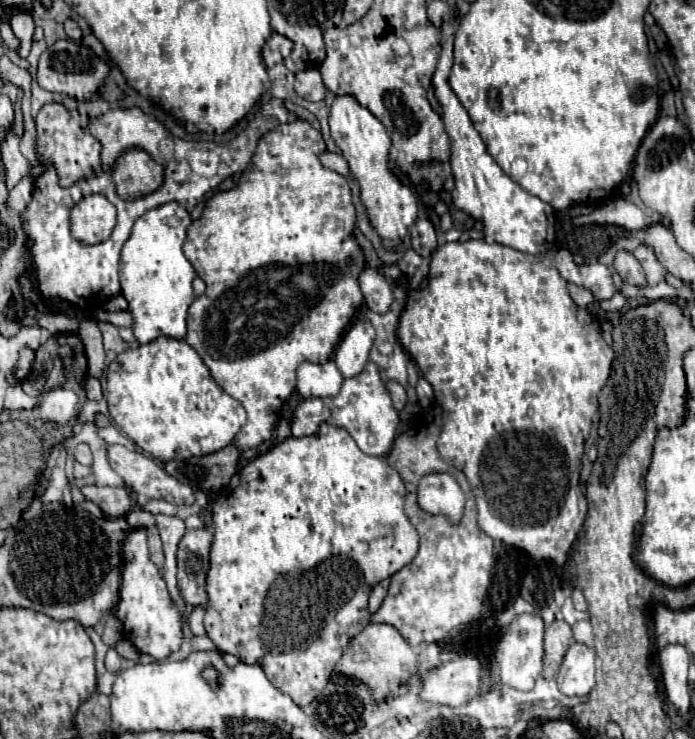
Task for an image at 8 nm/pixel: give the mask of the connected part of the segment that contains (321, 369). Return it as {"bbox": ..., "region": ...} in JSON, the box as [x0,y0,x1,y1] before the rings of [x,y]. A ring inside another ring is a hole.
{"bbox":[298,359,342,397],"region":[[[334,359],[324,365],[302,363],[298,367],[298,393],[302,397],[334,397],[342,387],[342,373],[338,371]]]}

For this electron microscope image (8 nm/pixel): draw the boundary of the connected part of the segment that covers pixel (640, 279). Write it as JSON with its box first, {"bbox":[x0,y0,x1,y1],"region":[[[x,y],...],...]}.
{"bbox":[614,251,644,287],"region":[[[618,251],[616,257],[614,257],[614,269],[618,271],[618,275],[630,283],[630,285],[636,285],[636,287],[642,287],[644,285],[644,271],[642,271],[642,265],[638,263],[638,259],[630,253],[630,251]]]}

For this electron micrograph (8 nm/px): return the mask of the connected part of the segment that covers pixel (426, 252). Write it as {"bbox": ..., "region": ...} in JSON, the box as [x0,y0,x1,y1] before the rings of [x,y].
{"bbox":[410,219,438,257],"region":[[[428,219],[416,221],[416,225],[410,231],[410,239],[412,239],[412,249],[422,257],[430,257],[438,245],[434,225]]]}

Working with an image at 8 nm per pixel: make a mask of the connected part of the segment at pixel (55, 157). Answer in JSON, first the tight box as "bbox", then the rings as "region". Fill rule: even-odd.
{"bbox":[30,103,100,185],"region":[[[56,103],[44,105],[36,117],[38,151],[42,153],[44,163],[36,169],[30,169],[32,177],[38,177],[42,173],[42,169],[46,169],[48,165],[56,165],[62,185],[72,185],[74,181],[94,173],[94,167],[100,161],[100,143],[88,135],[86,123],[88,123],[88,119],[82,117],[78,111],[74,111],[74,113],[66,111],[62,105],[56,105]]]}

